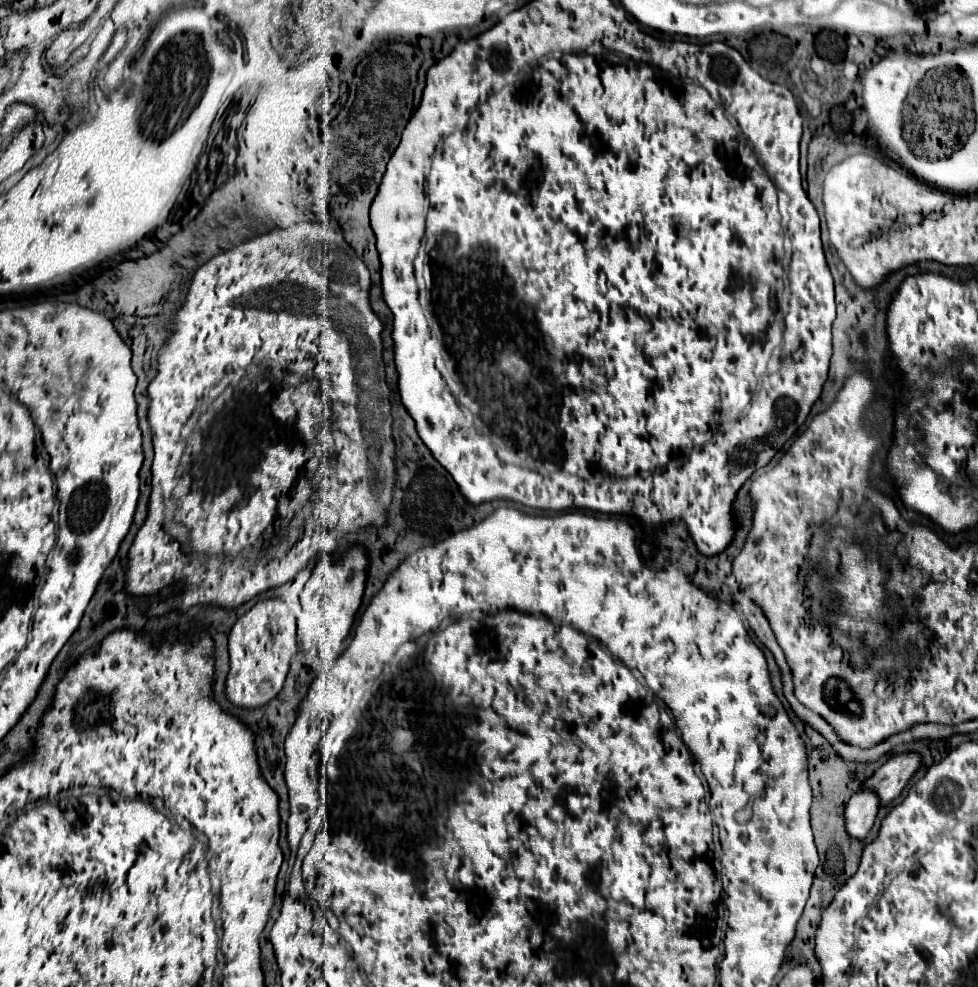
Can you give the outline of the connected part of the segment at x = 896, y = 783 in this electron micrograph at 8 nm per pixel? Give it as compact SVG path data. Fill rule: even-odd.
M894 754L884 766L874 772L872 778L862 782L862 788L876 792L880 798L880 806L888 806L894 798L900 796L918 766L918 754Z

